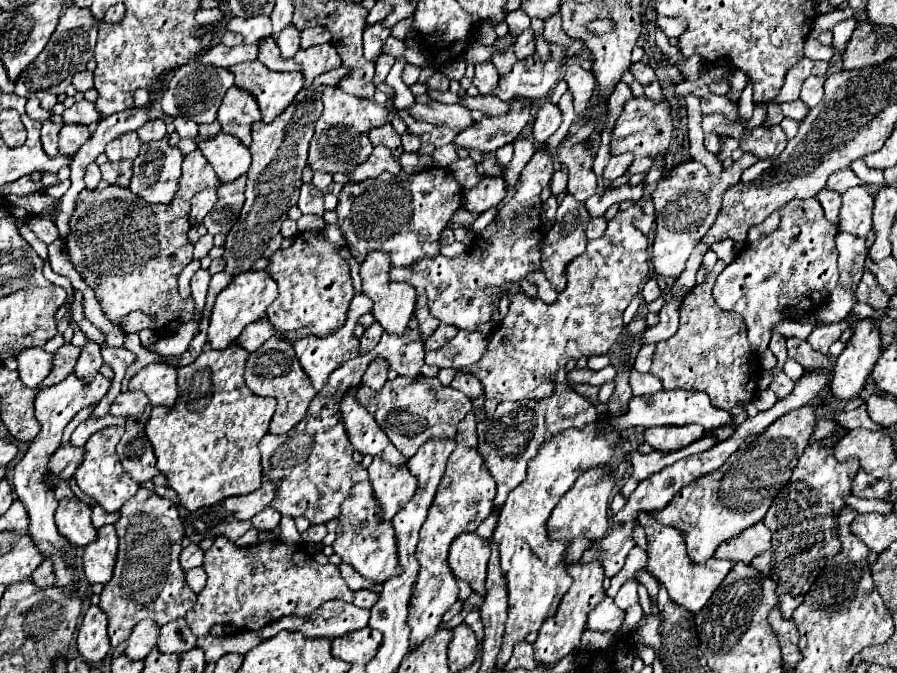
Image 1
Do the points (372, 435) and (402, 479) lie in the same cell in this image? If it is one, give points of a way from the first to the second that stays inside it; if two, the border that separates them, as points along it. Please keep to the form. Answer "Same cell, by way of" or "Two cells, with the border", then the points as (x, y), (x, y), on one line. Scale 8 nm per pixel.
Two cells, with the border (374, 457), (379, 457), (380, 459), (383, 459), (385, 462), (388, 462), (390, 465), (393, 466), (407, 465)

